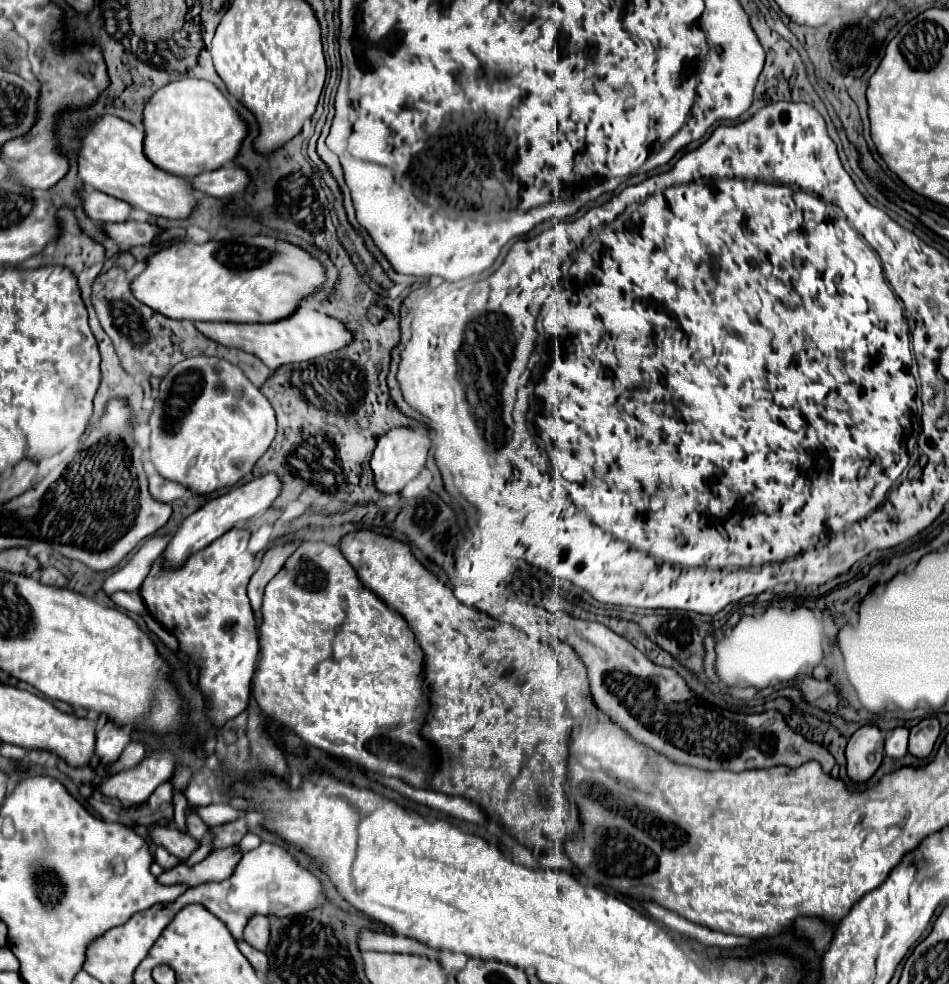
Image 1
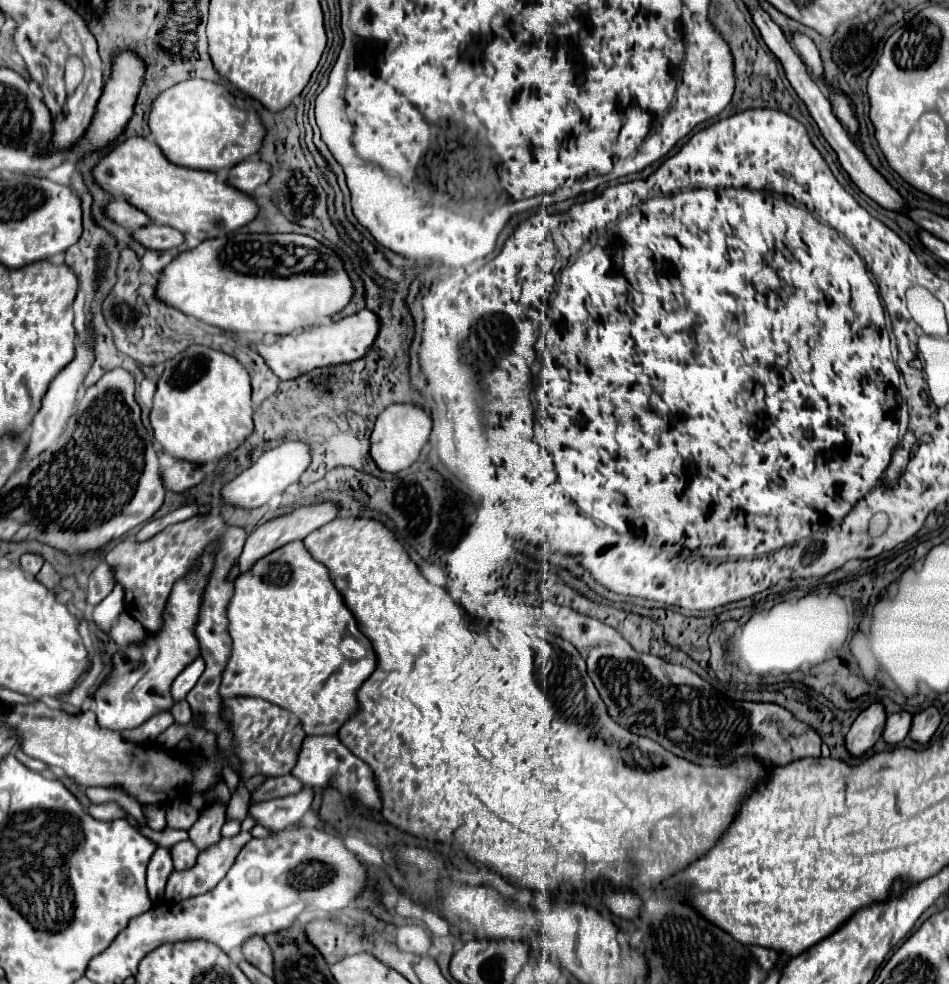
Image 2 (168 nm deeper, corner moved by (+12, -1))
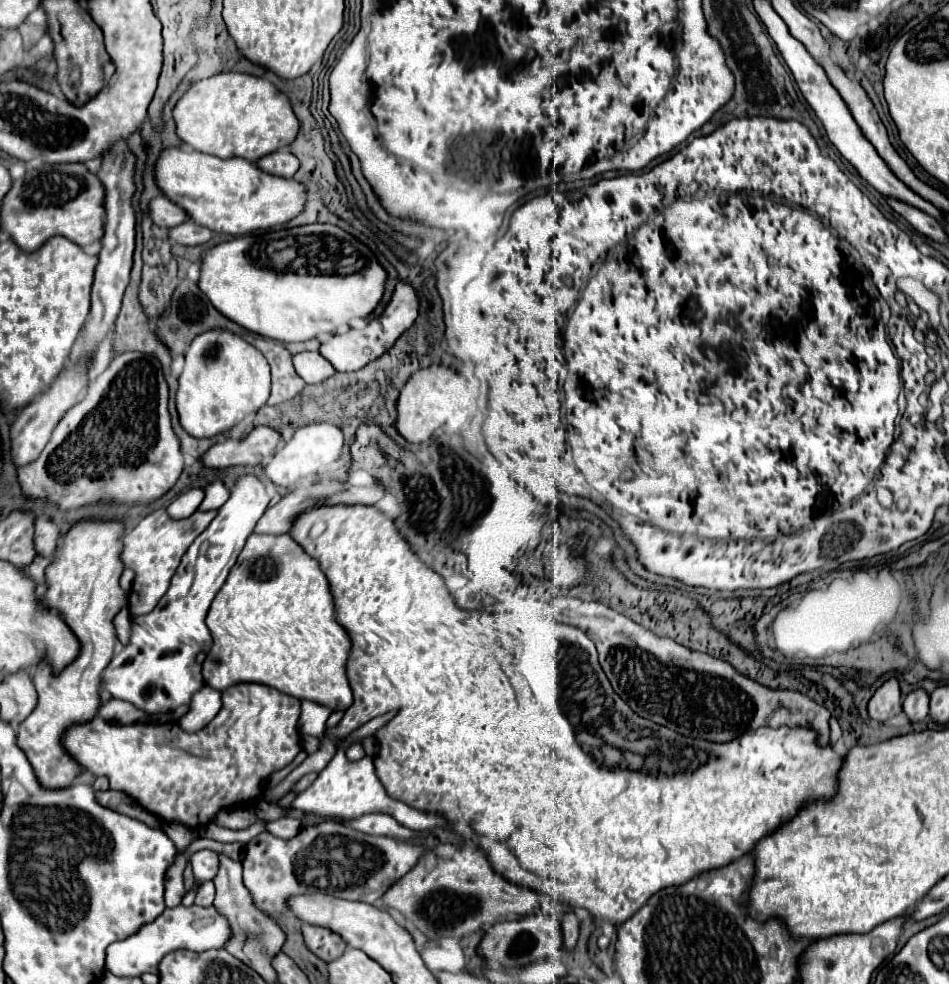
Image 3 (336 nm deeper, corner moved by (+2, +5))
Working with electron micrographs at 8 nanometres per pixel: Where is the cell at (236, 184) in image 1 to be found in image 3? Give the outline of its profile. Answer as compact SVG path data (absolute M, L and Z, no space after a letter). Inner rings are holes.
M276 150L274 154L260 158L256 166L264 170L266 174L280 176L280 178L292 178L294 172L298 170L298 158L288 150Z

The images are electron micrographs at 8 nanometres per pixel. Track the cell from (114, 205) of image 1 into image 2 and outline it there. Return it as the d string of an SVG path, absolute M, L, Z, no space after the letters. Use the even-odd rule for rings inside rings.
M124 198L112 200L112 202L106 206L106 214L108 214L114 222L118 222L120 226L124 226L124 228L128 228L128 230L142 228L142 226L146 226L146 224L150 222L150 218L148 218L142 210L134 208L134 206L132 206L130 202L126 202Z

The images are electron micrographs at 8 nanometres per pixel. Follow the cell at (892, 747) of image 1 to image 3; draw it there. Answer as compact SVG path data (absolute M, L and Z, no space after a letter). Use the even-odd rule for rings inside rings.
M914 690L906 696L902 708L910 722L920 722L928 716L928 694L924 690Z

